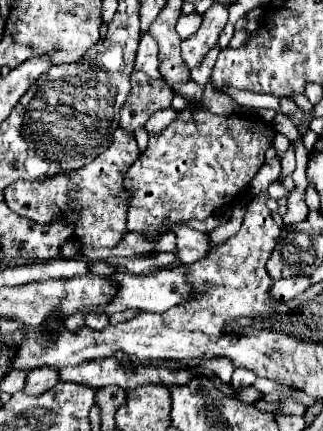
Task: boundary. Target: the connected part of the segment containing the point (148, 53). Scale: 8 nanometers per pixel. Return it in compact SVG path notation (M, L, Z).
M143 33L139 49L137 49L135 69L143 71L143 73L147 73L155 79L155 77L161 77L157 65L159 65L159 61L157 61L157 43L155 43L155 39L151 39L149 33Z

